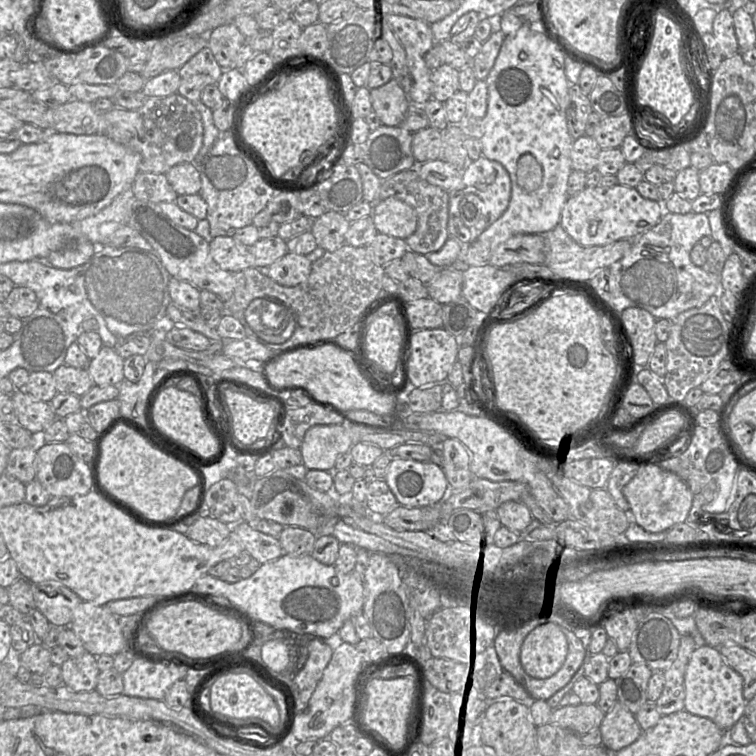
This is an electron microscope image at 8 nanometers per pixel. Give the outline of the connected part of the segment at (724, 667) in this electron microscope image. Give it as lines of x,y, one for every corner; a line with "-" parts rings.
704,644
693,652
684,684
684,710
714,721
722,731
730,729
743,716
747,703
743,694
743,678
727,664
716,648

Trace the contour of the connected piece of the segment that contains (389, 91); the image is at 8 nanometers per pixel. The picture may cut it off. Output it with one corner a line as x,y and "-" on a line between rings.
394,78
381,87
370,90
372,111
384,126
400,126
410,101
402,86

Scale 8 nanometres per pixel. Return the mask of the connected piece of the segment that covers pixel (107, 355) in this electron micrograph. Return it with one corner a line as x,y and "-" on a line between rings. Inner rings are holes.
104,345
98,355
89,361
86,368
94,385
119,386
124,380
124,359
111,345

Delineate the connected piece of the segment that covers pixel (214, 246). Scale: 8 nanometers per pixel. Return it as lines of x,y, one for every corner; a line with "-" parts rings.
218,236
209,241
209,251
214,261
224,270
238,272
254,267
250,247
231,236

